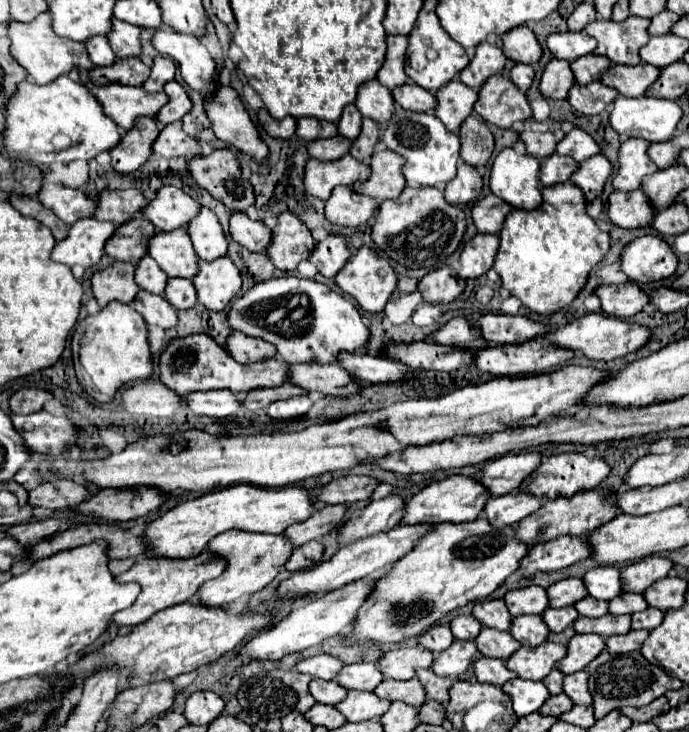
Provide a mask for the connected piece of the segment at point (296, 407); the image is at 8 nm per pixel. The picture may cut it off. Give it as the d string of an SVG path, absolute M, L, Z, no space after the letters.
M299 395L299 397L291 397L285 401L277 401L269 407L269 417L277 419L277 421L289 421L289 419L297 419L303 417L309 409L311 409L313 401L307 395Z

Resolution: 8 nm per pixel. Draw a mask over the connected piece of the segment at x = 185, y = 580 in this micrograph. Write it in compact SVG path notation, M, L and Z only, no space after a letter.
M207 551L193 557L193 559L185 559L185 561L169 561L169 559L153 559L149 555L141 557L129 571L121 573L115 577L117 583L139 583L141 585L141 593L139 593L139 599L135 601L135 605L131 605L129 609L123 609L119 613L113 615L113 621L119 625L119 627L133 627L133 625L139 625L143 621L147 621L151 615L155 615L157 611L165 609L165 607L173 607L173 605L179 605L179 603L187 603L193 599L193 595L197 593L197 589L209 581L209 579L215 579L223 573L225 569L225 561L209 555Z

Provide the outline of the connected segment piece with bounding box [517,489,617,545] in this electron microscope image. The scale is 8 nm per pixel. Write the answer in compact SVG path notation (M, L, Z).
M593 489L593 491L581 491L571 499L561 497L555 501L547 501L545 505L541 505L541 509L537 509L537 513L517 523L517 539L527 541L527 545L533 545L541 541L551 541L553 537L561 535L587 535L617 515L615 505L609 501L611 495L613 493L605 489Z

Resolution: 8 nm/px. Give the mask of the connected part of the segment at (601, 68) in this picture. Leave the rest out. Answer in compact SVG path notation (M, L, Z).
M585 55L585 57L579 57L571 63L571 69L575 73L575 79L577 83L581 85L587 85L587 83L593 83L593 81L599 81L601 75L611 67L611 61L607 57L601 57L601 55Z

